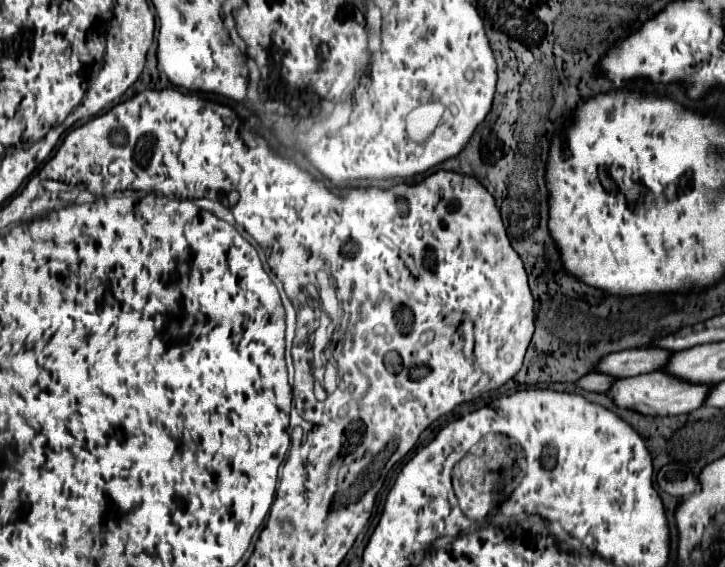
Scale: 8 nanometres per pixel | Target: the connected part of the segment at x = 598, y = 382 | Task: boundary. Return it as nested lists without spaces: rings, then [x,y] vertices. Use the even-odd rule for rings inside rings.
[[[592,372],[590,376],[584,376],[582,380],[578,380],[578,386],[584,390],[592,390],[592,392],[608,392],[608,388],[612,388],[612,384],[616,380],[618,378],[614,378],[614,376]]]

